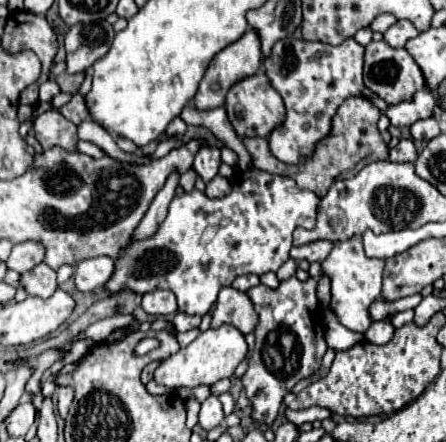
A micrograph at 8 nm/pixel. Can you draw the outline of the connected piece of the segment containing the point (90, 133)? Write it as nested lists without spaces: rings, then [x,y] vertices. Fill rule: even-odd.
[[[88,118],[88,120],[84,120],[84,122],[80,122],[80,126],[78,126],[78,136],[82,138],[82,140],[88,140],[88,142],[94,142],[96,146],[100,146],[108,156],[112,156],[112,158],[116,158],[116,160],[126,160],[128,163],[137,163],[137,164],[146,164],[150,162],[149,156],[132,156],[132,154],[126,154],[126,152],[122,152],[118,146],[116,146],[116,142],[112,140],[112,136],[108,134],[108,130],[104,130],[96,120],[92,120],[92,118]]]

